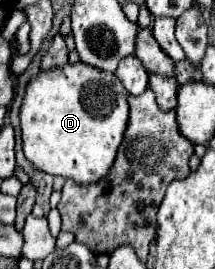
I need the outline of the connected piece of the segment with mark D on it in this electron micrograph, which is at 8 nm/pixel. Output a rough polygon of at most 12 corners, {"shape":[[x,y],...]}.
{"shape":[[82,61],[26,85],[26,159],[90,185],[114,163],[128,93]]}

